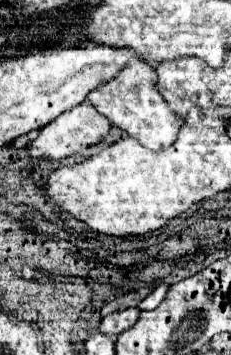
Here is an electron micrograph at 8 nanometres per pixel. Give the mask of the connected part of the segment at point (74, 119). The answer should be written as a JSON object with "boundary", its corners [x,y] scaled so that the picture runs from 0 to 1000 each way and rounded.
{"boundary":[[[338,293],[286,315],[268,315],[242,338],[225,338],[216,349],[199,349],[165,389],[130,400],[130,439],[139,445],[225,445],[225,451],[260,451],[286,439],[312,439],[329,428],[346,428],[372,411],[424,406],[476,366],[476,344],[459,338],[459,327],[442,327],[433,315],[416,315],[416,304],[398,293]]]}

